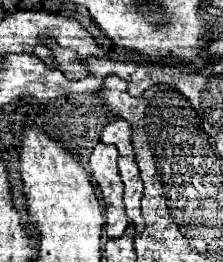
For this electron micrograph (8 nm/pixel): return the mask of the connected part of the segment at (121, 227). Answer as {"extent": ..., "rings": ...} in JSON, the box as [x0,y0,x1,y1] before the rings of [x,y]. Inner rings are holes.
{"extent":[108,204,128,238],"rings":[[[112,204],[112,208],[108,208],[108,238],[120,238],[126,230],[128,216],[124,212],[124,204]]]}

